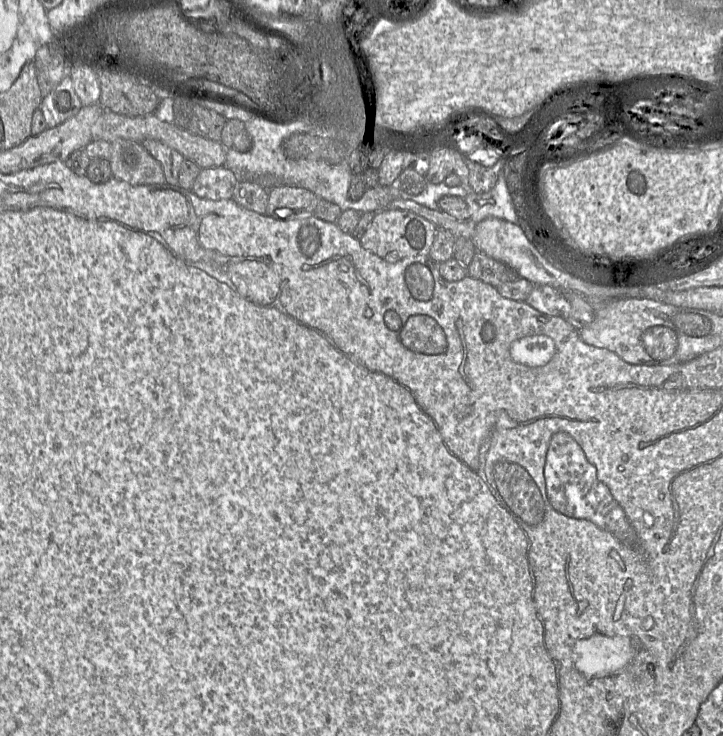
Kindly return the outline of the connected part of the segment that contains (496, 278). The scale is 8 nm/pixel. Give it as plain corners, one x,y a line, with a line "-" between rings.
476,251
471,263
467,266
468,276
488,283
494,287
501,283
514,282
520,278
519,274
481,251

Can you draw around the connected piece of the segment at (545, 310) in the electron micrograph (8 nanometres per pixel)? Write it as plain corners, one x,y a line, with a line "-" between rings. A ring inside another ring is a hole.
534,286
525,302
543,314
567,320
570,315
570,303
565,293
573,292
561,292
550,286

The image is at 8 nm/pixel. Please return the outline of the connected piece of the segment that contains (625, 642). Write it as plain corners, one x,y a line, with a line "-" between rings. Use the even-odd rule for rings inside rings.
593,635
573,645
573,666
585,677
614,675
633,656
633,645
626,636

